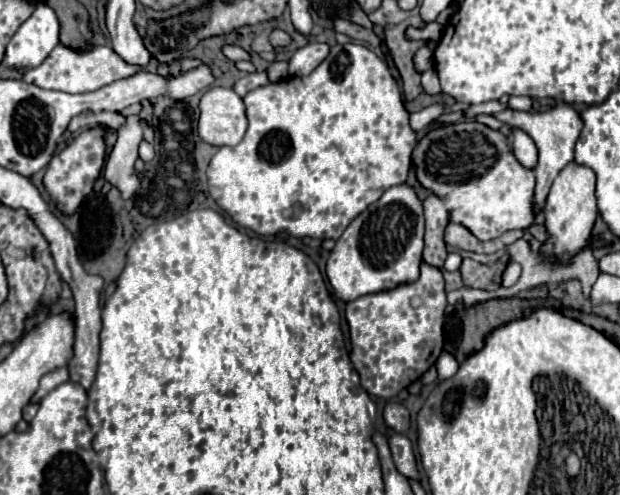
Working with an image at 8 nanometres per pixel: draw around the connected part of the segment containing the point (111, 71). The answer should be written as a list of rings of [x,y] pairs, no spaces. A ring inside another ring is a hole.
[[[58,45],[46,57],[46,61],[42,65],[38,65],[36,69],[28,69],[22,77],[22,81],[34,83],[42,89],[56,89],[56,91],[64,91],[64,93],[88,93],[88,91],[96,91],[104,85],[110,85],[118,79],[136,75],[138,71],[142,71],[142,67],[134,67],[134,65],[126,63],[120,55],[114,53],[112,47],[106,47],[106,45],[92,45],[88,51],[74,51],[64,45]]]

